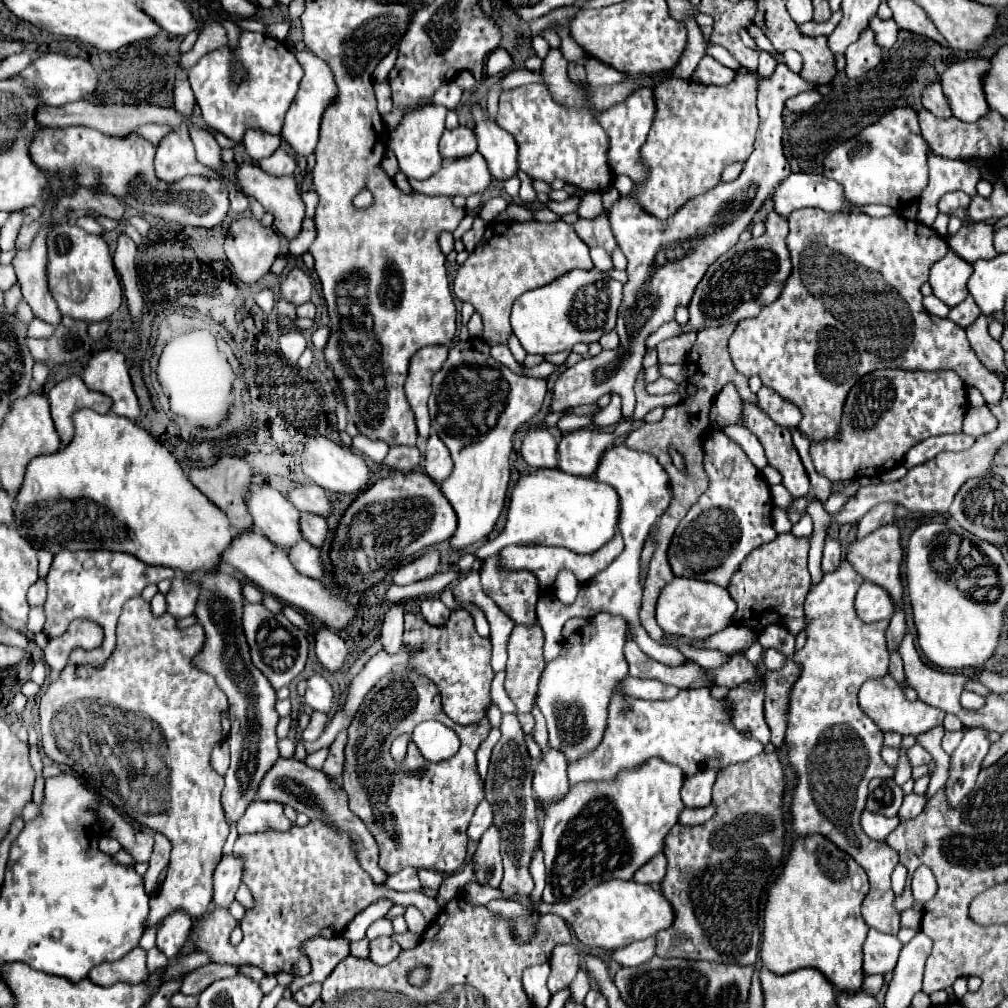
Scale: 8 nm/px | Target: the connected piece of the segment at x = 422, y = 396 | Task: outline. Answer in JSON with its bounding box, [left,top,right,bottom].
[405,346,449,438]

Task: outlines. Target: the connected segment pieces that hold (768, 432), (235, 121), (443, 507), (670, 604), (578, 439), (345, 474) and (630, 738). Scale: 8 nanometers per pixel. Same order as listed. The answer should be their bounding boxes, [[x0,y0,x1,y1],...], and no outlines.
[[745,404,809,498],[189,32,303,142],[331,472,457,590],[657,578,737,640],[559,428,613,478],[303,436,369,494],[569,682,761,782]]

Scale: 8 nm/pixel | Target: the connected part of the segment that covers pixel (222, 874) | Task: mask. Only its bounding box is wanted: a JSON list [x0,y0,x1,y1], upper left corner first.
[213,854,243,908]

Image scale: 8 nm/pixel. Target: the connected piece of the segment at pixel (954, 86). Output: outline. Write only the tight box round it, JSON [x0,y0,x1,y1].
[943,58,989,122]

